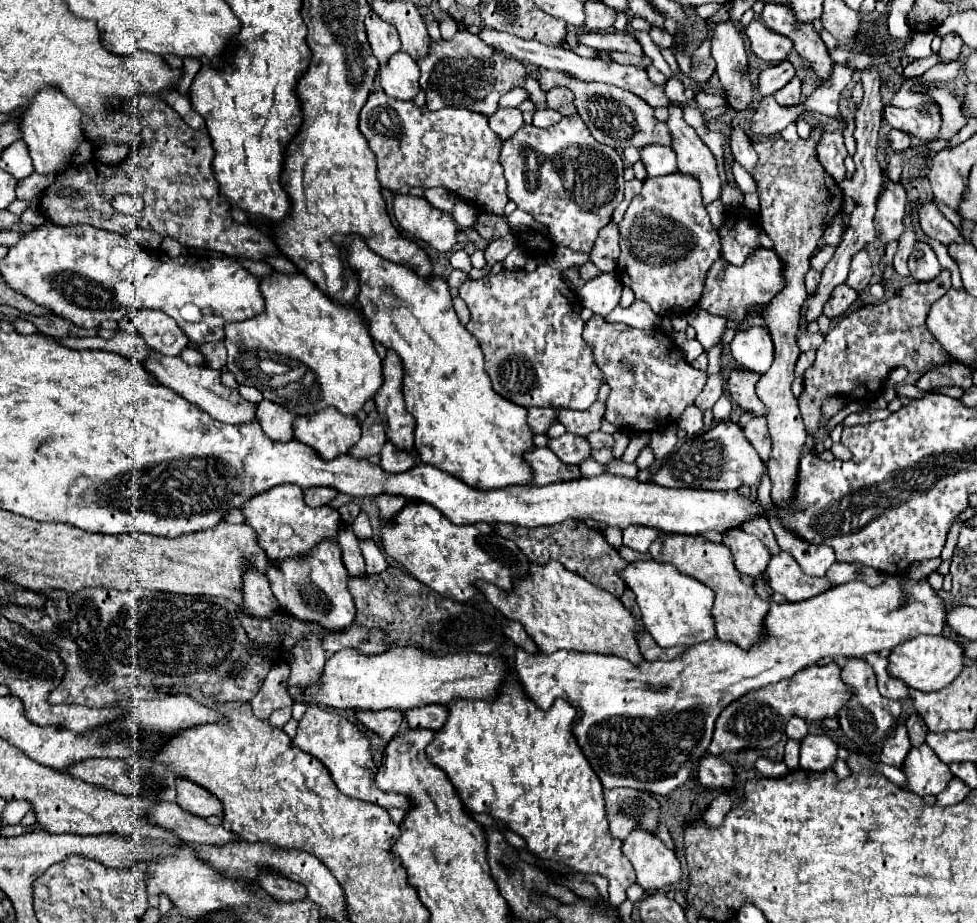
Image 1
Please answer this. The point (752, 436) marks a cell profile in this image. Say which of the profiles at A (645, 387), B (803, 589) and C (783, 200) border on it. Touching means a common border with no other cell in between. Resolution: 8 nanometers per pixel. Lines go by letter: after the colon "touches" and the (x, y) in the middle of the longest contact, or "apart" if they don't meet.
A: apart
B: apart
C: touches (769, 437)

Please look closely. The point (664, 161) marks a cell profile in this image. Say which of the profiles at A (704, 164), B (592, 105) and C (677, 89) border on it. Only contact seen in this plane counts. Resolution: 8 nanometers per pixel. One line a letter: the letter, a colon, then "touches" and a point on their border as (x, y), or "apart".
A: touches (676, 157)
B: touches (654, 143)
C: apart

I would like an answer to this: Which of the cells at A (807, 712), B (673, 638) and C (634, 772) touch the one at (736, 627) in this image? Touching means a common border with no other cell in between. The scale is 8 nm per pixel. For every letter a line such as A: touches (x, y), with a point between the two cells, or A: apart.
A: apart
B: touches (696, 580)
C: touches (756, 641)

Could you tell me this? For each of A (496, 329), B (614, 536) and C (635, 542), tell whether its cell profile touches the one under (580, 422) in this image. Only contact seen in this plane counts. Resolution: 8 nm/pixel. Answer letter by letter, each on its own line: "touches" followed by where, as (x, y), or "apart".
A: touches (585, 408)
B: apart
C: apart

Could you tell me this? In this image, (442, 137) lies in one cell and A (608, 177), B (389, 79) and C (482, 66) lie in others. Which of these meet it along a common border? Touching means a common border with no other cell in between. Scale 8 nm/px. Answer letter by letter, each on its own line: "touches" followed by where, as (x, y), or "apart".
A: touches (503, 171)
B: touches (396, 98)
C: touches (457, 107)

